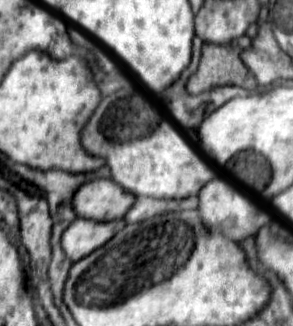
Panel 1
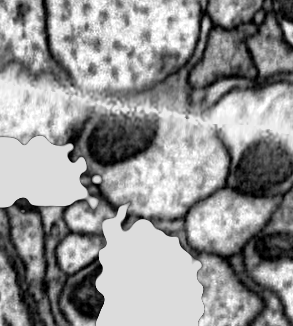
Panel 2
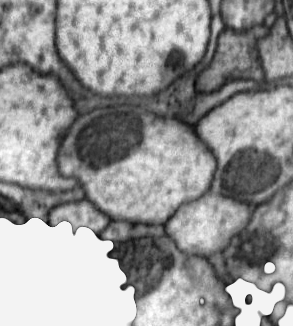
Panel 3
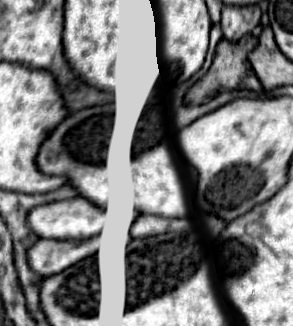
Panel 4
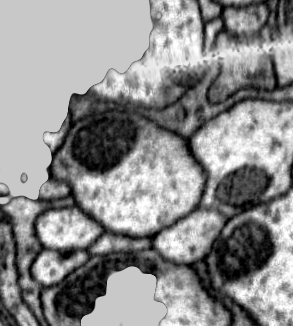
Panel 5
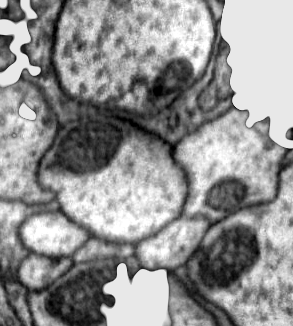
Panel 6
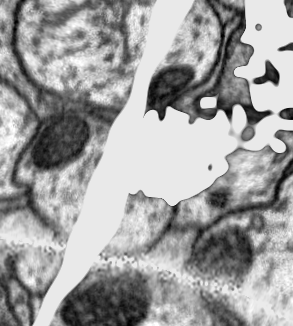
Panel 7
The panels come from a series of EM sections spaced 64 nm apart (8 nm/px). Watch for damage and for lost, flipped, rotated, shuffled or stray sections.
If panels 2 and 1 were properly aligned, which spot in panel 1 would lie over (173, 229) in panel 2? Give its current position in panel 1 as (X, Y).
(180, 212)

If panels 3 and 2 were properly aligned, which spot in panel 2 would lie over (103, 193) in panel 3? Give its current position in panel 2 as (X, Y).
(111, 194)

